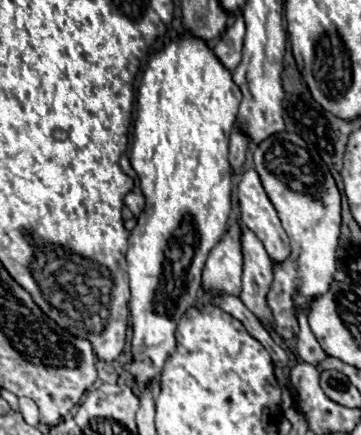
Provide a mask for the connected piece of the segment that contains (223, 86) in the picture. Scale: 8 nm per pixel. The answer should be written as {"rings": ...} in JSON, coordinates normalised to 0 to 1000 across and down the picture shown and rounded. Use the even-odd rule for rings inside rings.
{"rings":[[[521,71],[499,76],[488,90],[471,90],[471,99],[460,99],[443,117],[432,117],[410,136],[410,149],[404,149],[404,163],[393,172],[393,191],[382,205],[382,269],[371,283],[371,324],[366,324],[366,356],[360,356],[360,375],[388,407],[388,434],[404,453],[404,480],[382,499],[382,517],[366,526],[360,563],[355,563],[355,582],[349,582],[360,669],[366,669],[355,706],[360,706],[360,724],[366,724],[366,756],[371,756],[371,779],[366,779],[371,834],[366,834],[360,853],[371,857],[382,885],[399,876],[443,867],[454,830],[482,807],[482,793],[488,793],[488,779],[482,779],[488,747],[493,747],[499,729],[543,697],[543,683],[554,669],[554,628],[560,628],[560,614],[571,605],[571,591],[576,591],[582,572],[615,549],[615,540],[626,531],[626,513],[632,513],[632,494],[637,494],[637,444],[643,444],[643,389],[637,389],[637,370],[632,370],[632,315],[637,315],[637,301],[654,283],[665,232],[670,232],[670,214],[665,214],[659,195],[643,186],[643,168],[632,159],[620,159],[620,149],[609,149],[609,136],[587,122],[587,113],[576,108],[576,99],[565,90],[532,85],[532,76],[521,76]]]}

